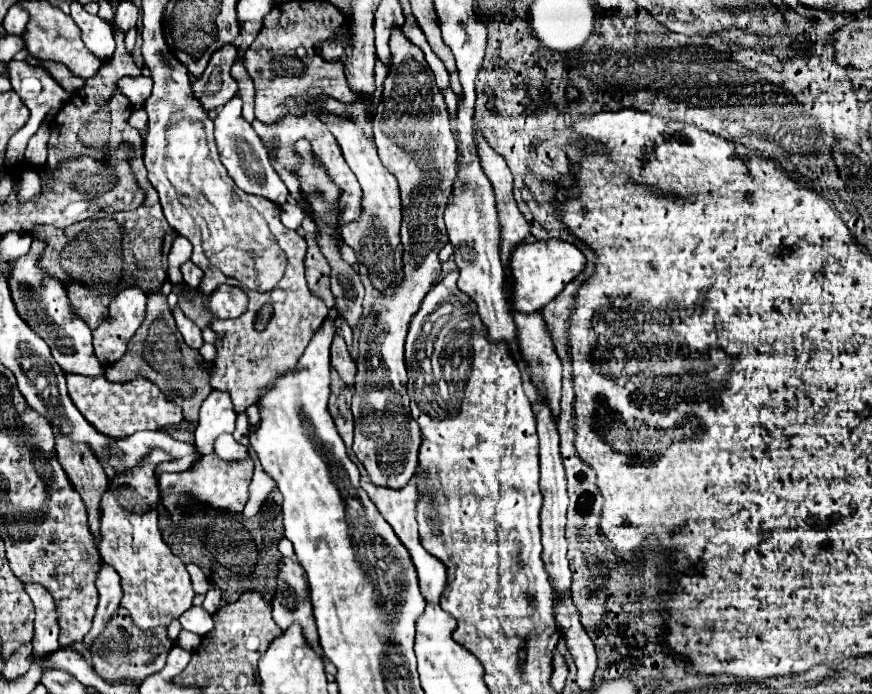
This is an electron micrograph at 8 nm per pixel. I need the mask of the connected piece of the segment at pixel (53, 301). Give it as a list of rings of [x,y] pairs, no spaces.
[[[34,240],[30,252],[20,256],[14,262],[8,282],[10,282],[12,300],[18,308],[18,314],[48,342],[52,356],[56,358],[56,362],[60,364],[60,368],[64,372],[82,374],[88,378],[100,378],[100,376],[104,376],[104,366],[100,366],[100,362],[96,362],[96,356],[92,354],[92,332],[68,304],[64,286],[58,280],[46,276],[38,268],[36,262],[38,262],[42,250],[44,250],[44,242]]]

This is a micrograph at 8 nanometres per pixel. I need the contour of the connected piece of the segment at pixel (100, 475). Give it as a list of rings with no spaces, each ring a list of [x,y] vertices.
[[[56,434],[56,454],[76,492],[88,510],[88,524],[96,544],[100,544],[100,498],[108,488],[108,476],[86,444],[76,444]]]

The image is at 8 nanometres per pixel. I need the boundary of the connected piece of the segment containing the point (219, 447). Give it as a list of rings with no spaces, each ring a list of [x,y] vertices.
[[[220,434],[220,438],[216,438],[216,444],[214,444],[214,450],[216,454],[226,460],[226,462],[238,462],[238,460],[244,460],[248,456],[248,446],[240,444],[234,440],[232,434]]]

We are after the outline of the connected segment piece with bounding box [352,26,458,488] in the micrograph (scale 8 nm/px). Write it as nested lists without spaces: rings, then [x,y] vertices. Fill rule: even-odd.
[[[394,26],[392,30],[392,38],[390,38],[390,46],[392,46],[392,66],[384,78],[384,90],[382,90],[382,98],[380,98],[380,104],[374,112],[374,142],[378,146],[378,154],[380,154],[380,160],[382,164],[396,176],[398,184],[400,184],[400,192],[402,192],[402,232],[400,232],[400,238],[402,238],[402,246],[404,246],[404,280],[400,282],[400,286],[396,288],[396,294],[394,296],[384,296],[384,298],[378,298],[372,306],[372,314],[366,318],[366,322],[362,324],[362,332],[360,332],[360,358],[356,360],[358,364],[358,374],[356,374],[356,386],[354,386],[354,398],[352,398],[352,414],[354,414],[354,454],[356,458],[362,462],[362,466],[366,468],[370,480],[378,486],[388,486],[388,488],[402,488],[410,476],[418,470],[418,450],[420,450],[420,444],[422,444],[422,434],[420,434],[420,426],[418,422],[408,414],[408,406],[410,406],[410,398],[406,394],[406,382],[408,382],[408,370],[406,370],[406,364],[404,364],[404,340],[406,340],[406,332],[408,332],[408,324],[412,320],[412,316],[420,310],[420,304],[424,300],[424,296],[428,294],[430,286],[440,278],[440,260],[438,260],[438,252],[442,250],[442,246],[448,242],[448,234],[446,234],[446,226],[444,226],[444,210],[448,206],[448,202],[452,200],[452,192],[454,192],[454,180],[456,180],[456,142],[450,134],[450,126],[448,126],[448,112],[446,112],[446,104],[444,104],[444,96],[442,92],[438,90],[436,82],[434,82],[434,74],[424,58],[424,52],[412,44],[406,34],[402,32],[400,26]],[[410,138],[410,144],[422,144],[424,142],[424,150],[420,148],[420,152],[428,152],[428,156],[416,156],[414,152],[408,152],[406,150],[406,144],[404,140]]]

